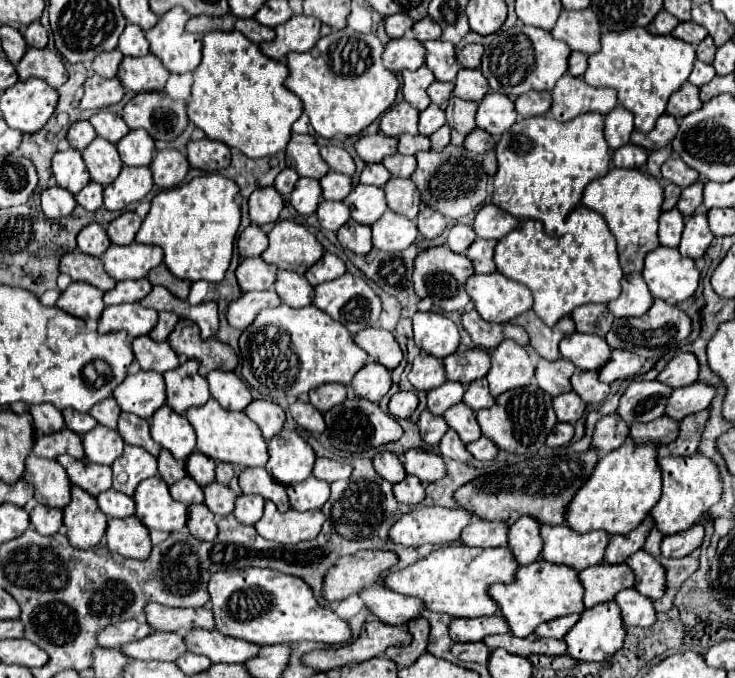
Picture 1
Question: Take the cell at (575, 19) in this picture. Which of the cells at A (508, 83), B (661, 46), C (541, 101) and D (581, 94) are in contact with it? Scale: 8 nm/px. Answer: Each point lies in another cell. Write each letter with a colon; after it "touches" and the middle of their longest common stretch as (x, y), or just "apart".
A: touches (561, 40)
B: touches (600, 47)
C: apart
D: apart

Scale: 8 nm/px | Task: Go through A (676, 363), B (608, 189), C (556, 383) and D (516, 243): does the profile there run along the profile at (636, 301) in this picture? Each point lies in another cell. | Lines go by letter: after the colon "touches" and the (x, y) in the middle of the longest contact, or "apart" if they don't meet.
A: apart
B: touches (632, 272)
C: apart
D: touches (620, 291)

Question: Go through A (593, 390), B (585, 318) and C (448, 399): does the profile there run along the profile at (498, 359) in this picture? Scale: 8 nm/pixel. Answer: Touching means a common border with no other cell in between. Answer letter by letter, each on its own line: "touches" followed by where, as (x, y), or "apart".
A: apart
B: apart
C: apart

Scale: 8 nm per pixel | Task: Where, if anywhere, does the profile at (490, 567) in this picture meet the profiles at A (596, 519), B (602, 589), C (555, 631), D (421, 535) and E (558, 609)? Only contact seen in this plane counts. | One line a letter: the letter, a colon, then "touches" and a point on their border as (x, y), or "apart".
A: apart
B: apart
C: apart
D: touches (446, 544)
E: touches (499, 583)

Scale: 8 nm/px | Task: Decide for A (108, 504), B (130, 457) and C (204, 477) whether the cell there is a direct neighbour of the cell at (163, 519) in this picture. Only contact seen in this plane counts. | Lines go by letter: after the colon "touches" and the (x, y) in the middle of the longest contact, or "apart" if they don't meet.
A: touches (135, 505)
B: touches (142, 480)
C: apart

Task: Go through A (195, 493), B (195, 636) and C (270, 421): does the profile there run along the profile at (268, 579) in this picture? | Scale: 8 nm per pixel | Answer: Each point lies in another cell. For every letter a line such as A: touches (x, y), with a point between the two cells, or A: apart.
A: apart
B: touches (236, 637)
C: apart

